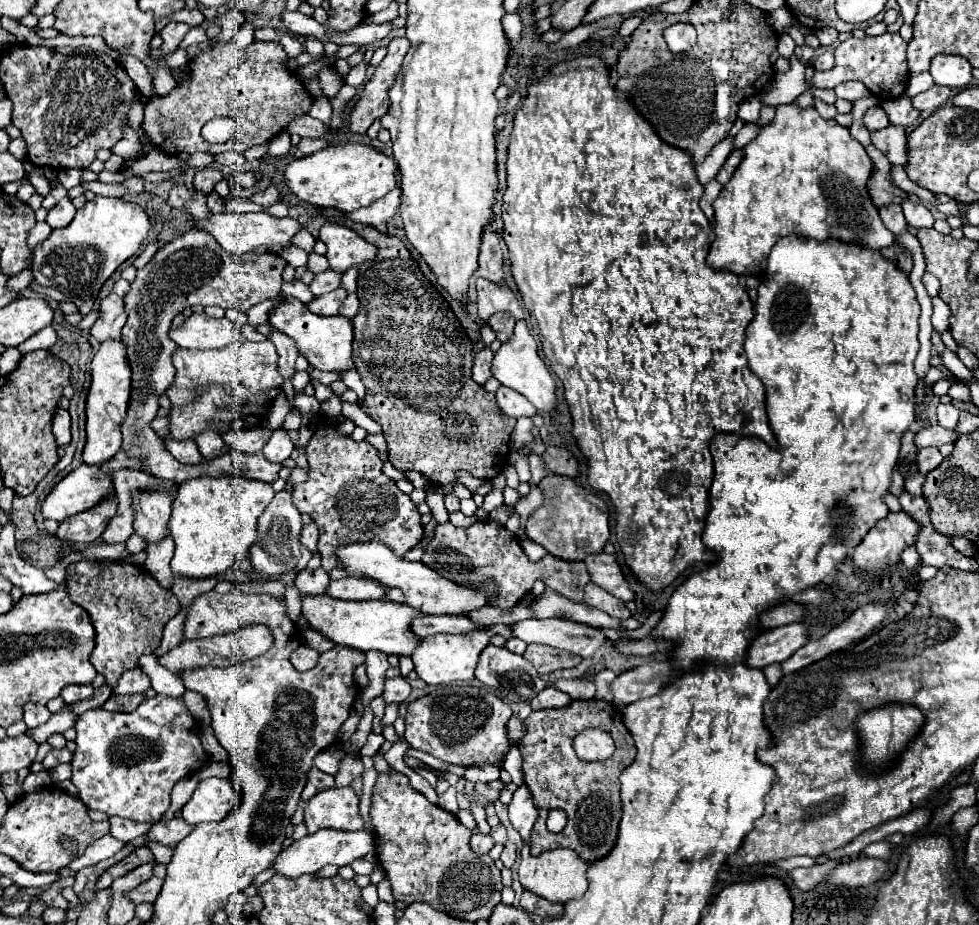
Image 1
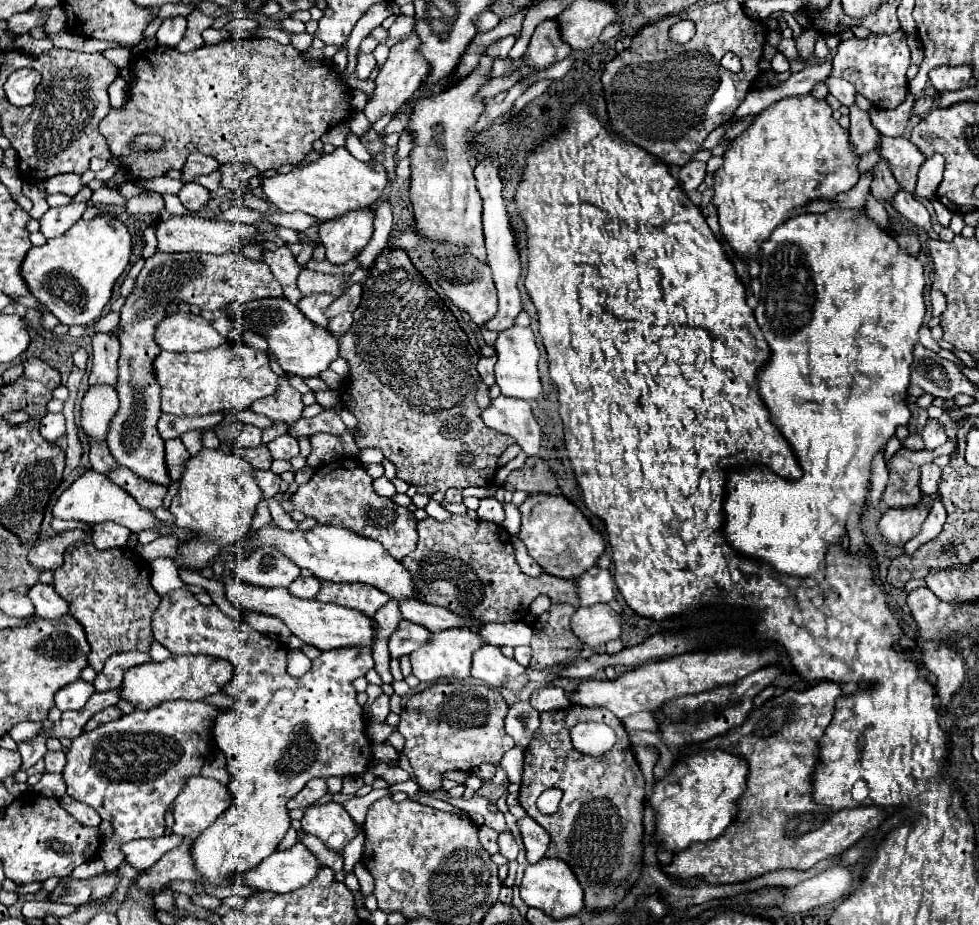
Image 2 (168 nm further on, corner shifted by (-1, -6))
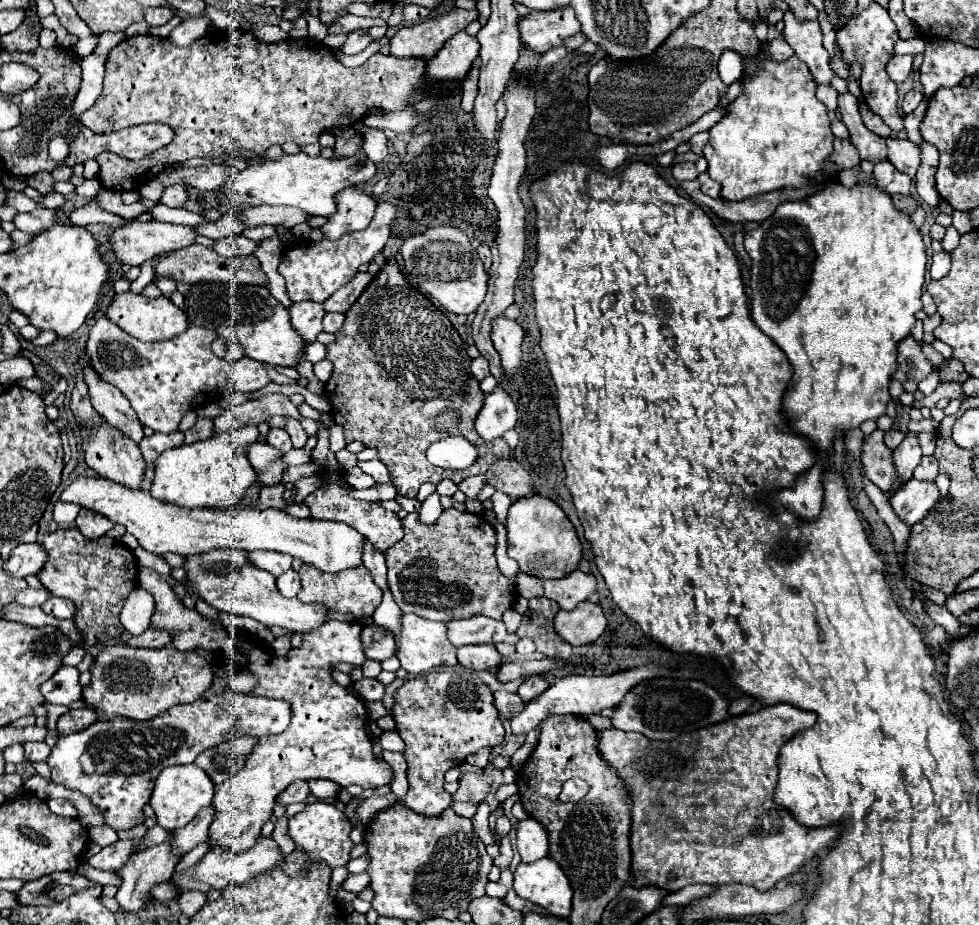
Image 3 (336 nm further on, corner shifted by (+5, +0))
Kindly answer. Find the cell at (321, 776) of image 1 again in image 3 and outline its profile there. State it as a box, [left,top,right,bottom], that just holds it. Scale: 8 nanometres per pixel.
[276,780,310,806]

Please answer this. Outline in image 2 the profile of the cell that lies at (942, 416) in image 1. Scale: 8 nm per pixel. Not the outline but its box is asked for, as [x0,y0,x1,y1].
[920,420,948,450]

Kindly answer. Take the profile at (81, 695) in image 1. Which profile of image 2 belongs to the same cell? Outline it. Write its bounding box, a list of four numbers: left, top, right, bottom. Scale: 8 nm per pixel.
[54,678,94,712]

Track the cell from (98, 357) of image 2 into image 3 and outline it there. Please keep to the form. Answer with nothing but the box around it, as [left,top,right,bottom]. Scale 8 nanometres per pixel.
[82,352,144,444]

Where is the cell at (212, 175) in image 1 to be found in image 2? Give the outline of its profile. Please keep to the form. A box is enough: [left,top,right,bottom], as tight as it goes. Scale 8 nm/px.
[178,182,210,212]

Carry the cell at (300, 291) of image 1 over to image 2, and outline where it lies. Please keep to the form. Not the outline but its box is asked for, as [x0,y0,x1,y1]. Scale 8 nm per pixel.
[262,246,302,304]

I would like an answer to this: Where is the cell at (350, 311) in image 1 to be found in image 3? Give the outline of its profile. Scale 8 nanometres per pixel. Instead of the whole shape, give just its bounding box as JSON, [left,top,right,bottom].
[322,312,344,332]

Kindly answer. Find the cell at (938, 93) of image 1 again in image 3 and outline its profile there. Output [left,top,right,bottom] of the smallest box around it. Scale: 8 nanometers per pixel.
[902,90,924,114]

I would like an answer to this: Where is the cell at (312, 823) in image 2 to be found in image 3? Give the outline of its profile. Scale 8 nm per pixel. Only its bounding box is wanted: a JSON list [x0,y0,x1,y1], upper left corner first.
[288,800,354,868]

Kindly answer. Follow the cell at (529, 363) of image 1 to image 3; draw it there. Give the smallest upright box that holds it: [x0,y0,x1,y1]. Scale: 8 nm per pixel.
[490,316,524,378]

